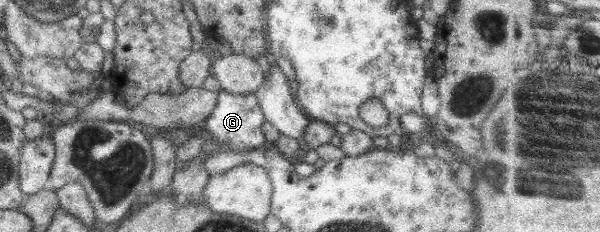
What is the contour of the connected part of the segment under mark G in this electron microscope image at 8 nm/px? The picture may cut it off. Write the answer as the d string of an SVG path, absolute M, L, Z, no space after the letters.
M220 90L217 95L218 102L216 102L214 110L212 110L212 113L206 118L205 123L200 128L212 138L211 146L218 148L222 142L222 144L228 144L232 151L237 153L262 149L264 144L266 144L266 140L261 126L267 120L262 114L254 94L230 94Z

